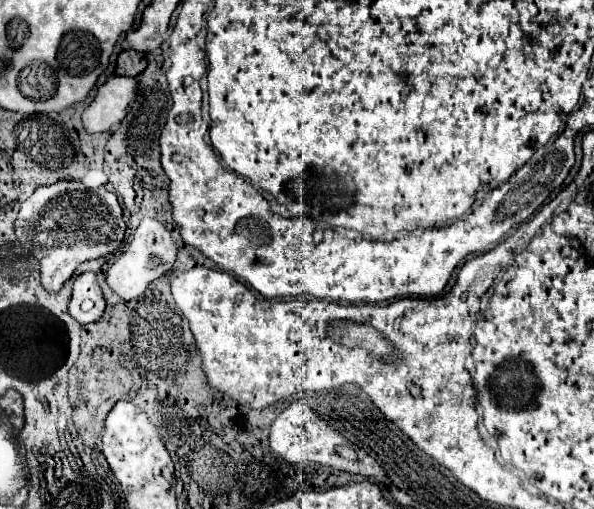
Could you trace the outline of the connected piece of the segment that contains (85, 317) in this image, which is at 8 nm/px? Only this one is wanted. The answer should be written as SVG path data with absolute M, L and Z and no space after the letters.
M93 272L79 274L73 282L73 294L69 300L69 314L79 324L97 322L105 312L105 298L97 284L97 276Z

